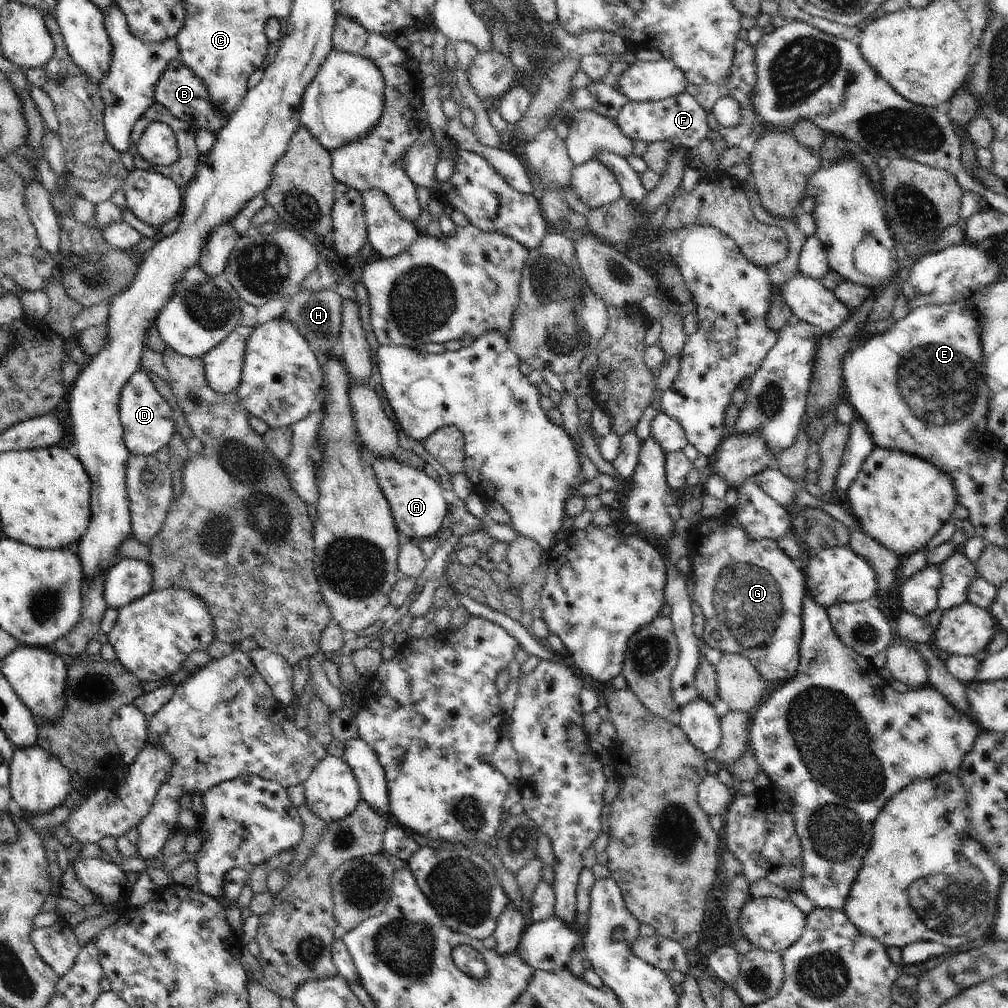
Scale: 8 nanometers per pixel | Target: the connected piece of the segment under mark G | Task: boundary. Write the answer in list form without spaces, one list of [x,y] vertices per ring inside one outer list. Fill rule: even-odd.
[[[734,509],[725,511],[722,516],[713,519],[705,519],[699,522],[696,526],[693,526],[689,530],[687,540],[687,557],[691,563],[690,574],[692,575],[694,582],[694,590],[692,597],[702,607],[704,618],[706,618],[706,624],[704,627],[703,635],[701,639],[704,644],[709,648],[717,648],[722,653],[737,653],[746,656],[746,658],[752,660],[753,665],[759,670],[762,682],[784,682],[788,679],[796,676],[799,669],[799,644],[803,635],[803,598],[807,592],[807,586],[805,585],[805,578],[801,570],[801,564],[799,561],[791,559],[787,554],[784,554],[777,542],[772,539],[760,539],[757,541],[750,540],[748,535],[741,529],[738,516]]]

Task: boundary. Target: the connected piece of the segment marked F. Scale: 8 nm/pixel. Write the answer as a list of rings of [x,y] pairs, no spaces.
[[[686,91],[654,102],[628,101],[615,121],[621,131],[634,140],[644,140],[648,143],[671,140],[682,143],[689,153],[700,146],[700,142],[705,139],[710,129],[706,111]]]

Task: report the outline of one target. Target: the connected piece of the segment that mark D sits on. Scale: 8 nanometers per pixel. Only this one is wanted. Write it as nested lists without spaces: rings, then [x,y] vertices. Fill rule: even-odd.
[[[145,370],[135,372],[124,385],[119,402],[119,419],[123,426],[124,444],[131,455],[155,455],[169,444],[176,432],[172,408],[162,397]]]

